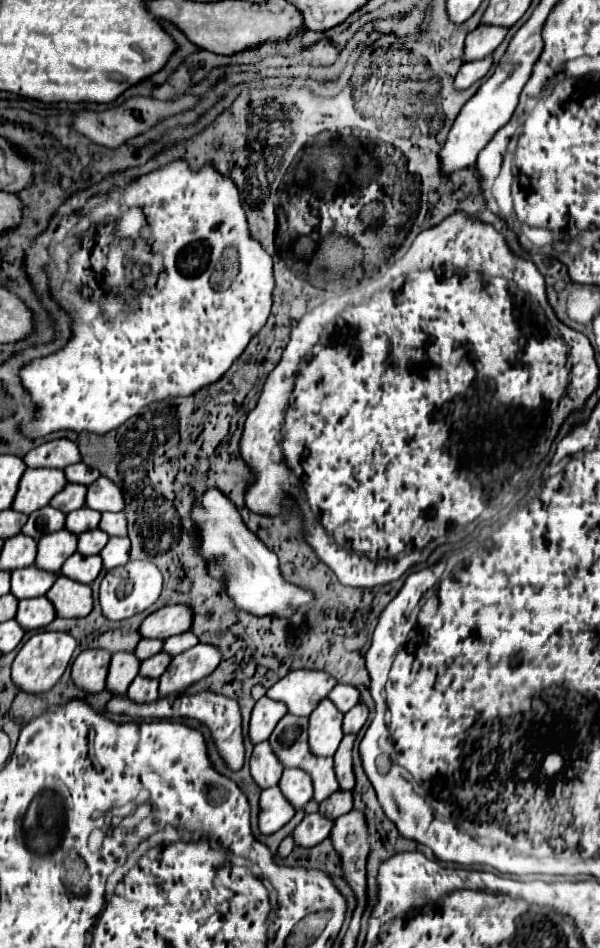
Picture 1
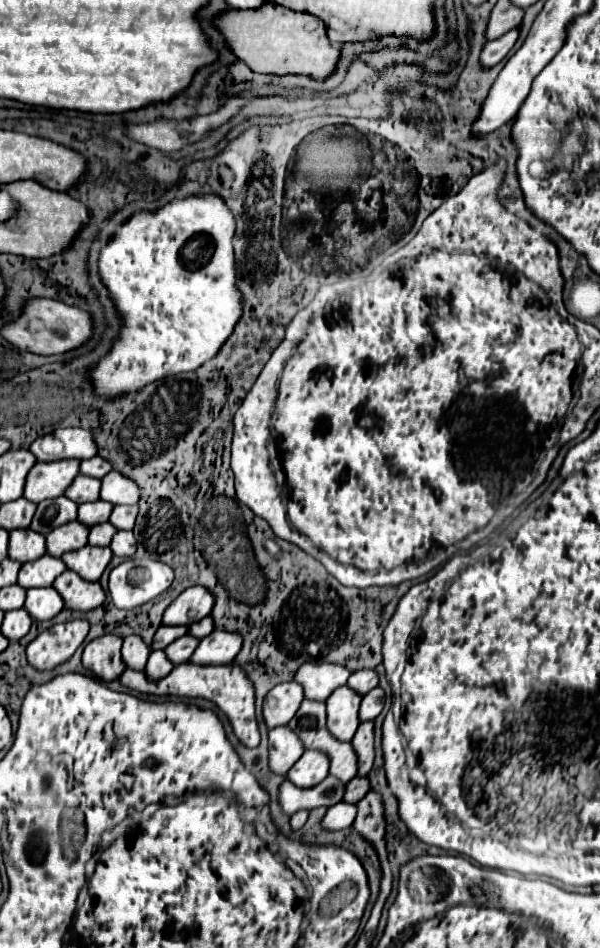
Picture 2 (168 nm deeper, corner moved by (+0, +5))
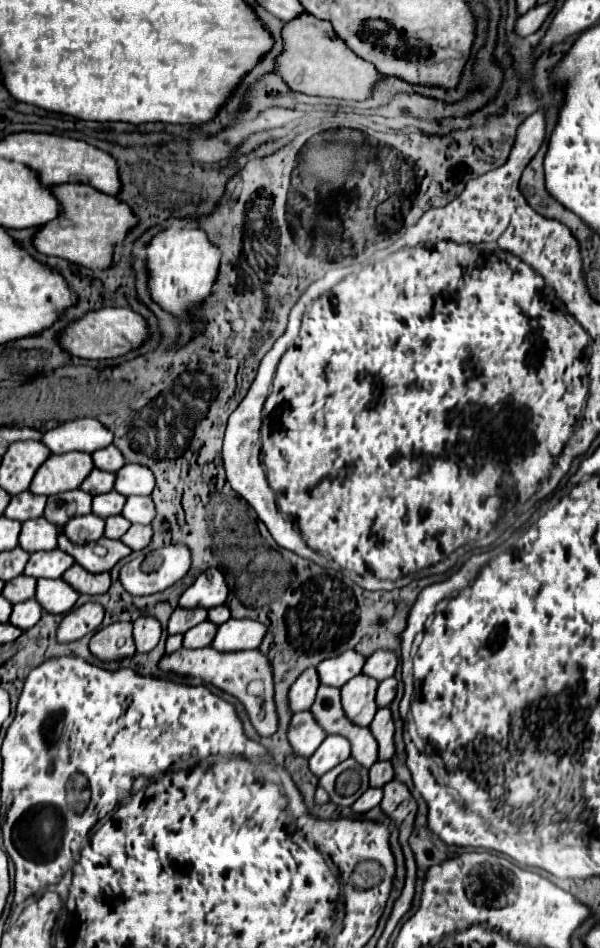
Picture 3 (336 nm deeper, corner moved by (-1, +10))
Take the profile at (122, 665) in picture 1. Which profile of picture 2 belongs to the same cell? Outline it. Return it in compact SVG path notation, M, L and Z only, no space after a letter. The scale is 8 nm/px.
M129 635L123 639L123 661L127 667L131 669L145 669L147 657L149 657L149 647L143 643L143 639L139 635Z

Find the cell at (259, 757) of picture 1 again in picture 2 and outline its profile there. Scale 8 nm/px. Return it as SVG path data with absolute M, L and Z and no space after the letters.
M287 725L269 731L269 767L273 773L285 775L303 753L303 741L299 741L299 735Z

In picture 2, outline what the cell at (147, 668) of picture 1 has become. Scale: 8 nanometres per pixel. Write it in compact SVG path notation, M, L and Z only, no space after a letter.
M183 635L179 637L177 641L173 641L169 647L167 647L167 657L173 661L173 665L179 665L179 663L185 663L189 661L191 653L195 651L195 647L199 645L199 639L197 637L191 637L191 635Z

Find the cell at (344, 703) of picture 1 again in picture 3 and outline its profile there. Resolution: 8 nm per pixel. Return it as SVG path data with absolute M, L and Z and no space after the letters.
M376 652L370 658L366 658L362 674L382 682L394 674L396 666L398 666L398 658L392 652Z

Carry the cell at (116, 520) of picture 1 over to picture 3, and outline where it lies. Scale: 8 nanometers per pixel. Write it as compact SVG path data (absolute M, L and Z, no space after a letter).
M128 496L122 516L132 524L150 524L152 512L154 512L154 504L150 496Z

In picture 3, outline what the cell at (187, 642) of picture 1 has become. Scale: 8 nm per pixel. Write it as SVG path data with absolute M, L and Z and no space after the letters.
M222 604L222 606L216 606L216 608L212 608L212 610L208 610L208 620L210 622L214 622L214 624L224 624L226 620L230 618L230 610L228 610L228 606L226 604Z

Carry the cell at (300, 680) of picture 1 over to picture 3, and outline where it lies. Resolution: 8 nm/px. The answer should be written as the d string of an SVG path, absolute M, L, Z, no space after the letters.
M344 652L336 658L328 658L316 666L316 672L320 676L320 684L326 686L344 686L350 678L358 676L364 666L364 656L358 652Z

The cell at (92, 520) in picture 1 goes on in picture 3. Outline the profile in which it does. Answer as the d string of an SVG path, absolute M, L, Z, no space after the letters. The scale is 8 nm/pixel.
M106 492L100 496L94 496L92 500L92 514L100 516L100 518L108 518L108 516L116 516L120 514L120 508L124 506L126 496L118 494L118 492Z

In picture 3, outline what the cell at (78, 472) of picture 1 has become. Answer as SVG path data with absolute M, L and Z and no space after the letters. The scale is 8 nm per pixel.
M112 444L108 448L92 452L92 460L94 460L94 466L98 470L106 470L106 472L116 472L124 466L124 458L122 458L120 450Z

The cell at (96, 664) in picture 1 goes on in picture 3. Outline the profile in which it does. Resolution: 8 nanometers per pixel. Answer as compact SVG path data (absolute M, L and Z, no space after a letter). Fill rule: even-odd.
M114 622L106 628L100 628L90 640L90 652L102 662L114 662L128 656L134 656L132 642L132 622ZM118 638L124 638L124 646L118 646Z

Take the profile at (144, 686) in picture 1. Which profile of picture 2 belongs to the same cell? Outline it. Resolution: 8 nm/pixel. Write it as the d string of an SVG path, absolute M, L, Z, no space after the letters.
M153 651L147 661L147 667L145 667L145 671L151 679L161 679L161 677L169 675L171 669L173 669L173 663L167 659L165 651Z

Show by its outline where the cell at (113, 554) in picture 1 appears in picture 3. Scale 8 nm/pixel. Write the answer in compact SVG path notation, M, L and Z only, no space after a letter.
M132 524L130 530L120 538L126 546L130 546L132 550L142 550L150 544L152 538L152 528L150 526L142 526L142 524Z

